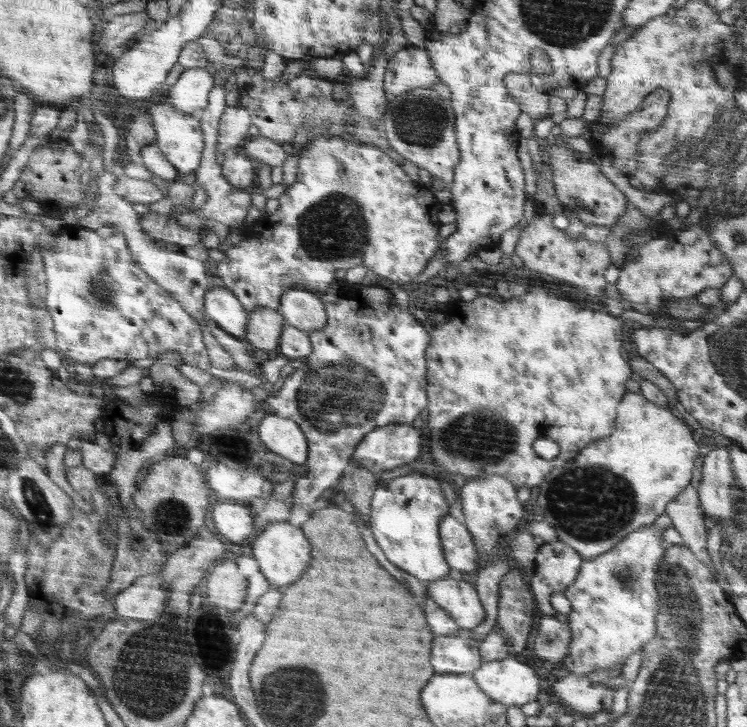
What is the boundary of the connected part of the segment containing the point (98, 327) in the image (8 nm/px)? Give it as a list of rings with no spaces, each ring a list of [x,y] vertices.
[[[68,228],[56,235],[56,240],[48,250],[50,252],[43,252],[47,288],[44,300],[46,307],[54,316],[57,346],[69,355],[68,358],[72,363],[94,366],[108,358],[116,360],[151,358],[155,361],[162,354],[178,352],[184,364],[204,370],[214,368],[204,339],[204,332],[208,328],[198,323],[197,317],[190,316],[178,297],[169,288],[154,280],[154,277],[137,263],[137,257],[130,248],[129,237],[124,231],[116,228],[112,237],[102,238],[92,229]]]

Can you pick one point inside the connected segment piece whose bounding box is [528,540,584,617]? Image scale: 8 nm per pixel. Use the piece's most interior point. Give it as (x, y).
(557, 564)

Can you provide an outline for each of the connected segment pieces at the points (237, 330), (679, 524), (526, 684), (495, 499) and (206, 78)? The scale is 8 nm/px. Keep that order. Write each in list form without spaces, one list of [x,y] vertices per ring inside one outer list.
[[[213,285],[204,296],[203,308],[206,316],[222,330],[241,339],[248,334],[250,312],[229,288]]]
[[[690,484],[688,487],[685,488],[685,491],[682,492],[681,495],[678,495],[677,498],[668,504],[668,510],[666,514],[672,520],[672,527],[680,534],[682,541],[685,545],[696,554],[698,558],[705,562],[709,568],[714,568],[714,572],[716,572],[716,568],[712,563],[712,558],[708,553],[708,549],[706,548],[706,542],[708,538],[708,527],[704,523],[705,516],[699,510],[699,496],[697,493],[696,488]]]
[[[512,654],[499,661],[483,662],[471,676],[490,699],[505,704],[506,708],[536,701],[540,692],[540,680],[534,668],[516,660]]]
[[[490,475],[468,480],[460,490],[460,498],[464,525],[468,526],[469,532],[473,534],[473,540],[477,541],[484,552],[498,555],[496,550],[500,548],[500,536],[510,532],[522,520],[524,514],[524,508],[516,498],[516,486],[504,477]]]
[[[205,68],[184,69],[168,95],[178,110],[195,114],[208,105],[213,86],[214,77]]]

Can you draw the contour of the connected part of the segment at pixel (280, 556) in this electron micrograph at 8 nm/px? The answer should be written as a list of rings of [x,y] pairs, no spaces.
[[[287,521],[274,522],[266,526],[266,530],[260,536],[256,536],[252,548],[254,548],[252,555],[258,562],[260,572],[264,573],[272,586],[286,586],[286,584],[296,582],[312,560],[312,554],[310,554],[312,546],[308,544],[304,532],[298,526],[288,524]]]

